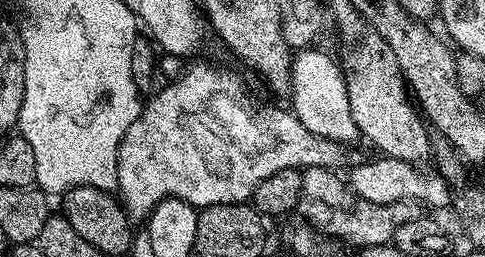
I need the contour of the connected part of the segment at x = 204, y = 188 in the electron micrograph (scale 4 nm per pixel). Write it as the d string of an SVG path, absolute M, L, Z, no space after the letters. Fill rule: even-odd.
M198 61L195 65L187 64L182 70L182 74L173 78L146 106L142 109L142 114L138 118L130 121L128 131L118 148L118 188L120 200L129 216L137 219L149 218L155 205L159 205L168 197L178 197L182 201L187 201L195 207L205 207L207 205L236 205L246 203L251 200L256 191L256 187L276 171L281 169L309 169L311 165L319 165L325 169L334 169L338 161L339 142L332 139L324 139L318 134L308 131L304 123L289 108L286 109L258 109L253 113L254 105L250 102L250 97L246 94L246 85L230 69L225 69L222 65L209 65L206 61Z

